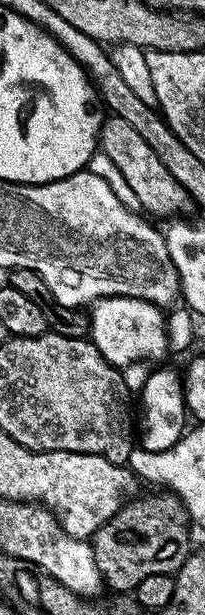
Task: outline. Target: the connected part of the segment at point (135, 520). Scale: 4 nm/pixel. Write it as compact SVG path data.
M168 489L155 493L157 495L141 494L133 498L92 534L90 542L100 578L116 591L135 592L138 581L151 577L153 573L175 576L180 566L188 560L189 524L183 510L175 511L172 508L181 506L180 498Z

